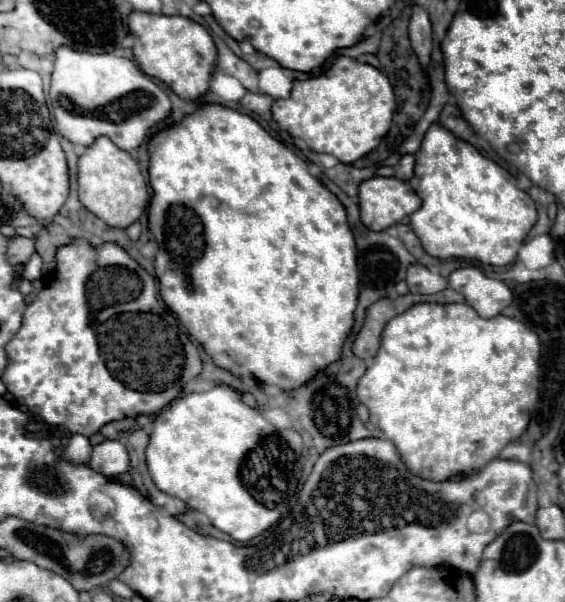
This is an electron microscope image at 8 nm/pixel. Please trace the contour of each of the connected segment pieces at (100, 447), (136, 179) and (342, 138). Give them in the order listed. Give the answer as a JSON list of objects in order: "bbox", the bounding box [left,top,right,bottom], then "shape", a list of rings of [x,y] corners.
[{"bbox":[90,440,128,478],"shape":[[[104,440],[92,448],[90,462],[92,470],[112,478],[128,472],[128,452],[126,446],[118,440]]]},{"bbox":[78,136,148,228],"shape":[[[100,136],[78,162],[78,196],[80,202],[102,222],[114,228],[128,228],[144,214],[148,206],[148,186],[140,172],[138,162],[120,150],[110,138]]]},{"bbox":[272,56,396,164],"shape":[[[338,56],[320,76],[296,80],[292,96],[272,104],[272,116],[280,128],[302,138],[310,150],[328,152],[344,164],[356,162],[380,144],[390,130],[394,110],[396,96],[386,74],[346,56]]]}]

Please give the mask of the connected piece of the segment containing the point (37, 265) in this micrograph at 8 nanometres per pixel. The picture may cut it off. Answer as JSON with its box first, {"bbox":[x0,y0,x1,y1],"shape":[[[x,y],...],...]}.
{"bbox":[24,254,42,280],"shape":[[[32,254],[32,258],[26,262],[26,268],[24,268],[24,278],[28,280],[36,280],[42,276],[42,260],[38,254]]]}

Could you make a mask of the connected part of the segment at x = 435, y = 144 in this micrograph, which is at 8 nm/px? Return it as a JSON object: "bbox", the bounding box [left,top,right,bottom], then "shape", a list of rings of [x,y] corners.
{"bbox":[410,122,538,266],"shape":[[[436,122],[428,128],[422,146],[416,152],[416,170],[410,186],[422,198],[422,206],[410,214],[410,226],[420,238],[424,250],[440,260],[468,258],[490,266],[506,266],[514,262],[526,234],[538,218],[532,198],[514,186],[514,178],[502,166],[484,158],[472,144],[456,138]]]}

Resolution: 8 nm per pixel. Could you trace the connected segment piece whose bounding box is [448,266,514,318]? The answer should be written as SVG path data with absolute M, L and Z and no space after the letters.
M474 266L454 270L448 282L482 318L498 316L514 300L510 288L502 280L488 278Z

